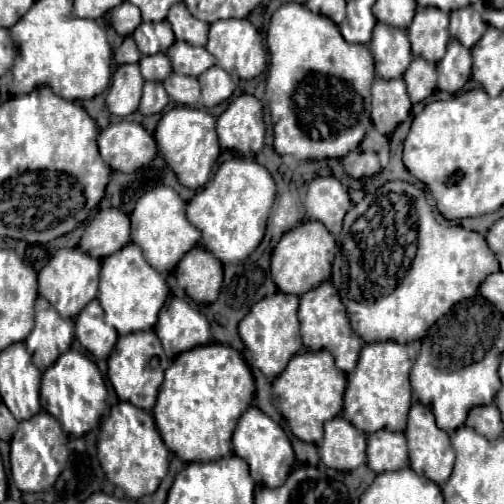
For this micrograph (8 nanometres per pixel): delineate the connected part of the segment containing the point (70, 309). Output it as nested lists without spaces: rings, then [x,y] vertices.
[[[77,247],[73,249],[59,249],[49,263],[39,271],[39,295],[45,297],[63,319],[75,319],[77,313],[97,297],[99,285],[99,269],[101,261],[91,259],[91,255],[83,255]]]

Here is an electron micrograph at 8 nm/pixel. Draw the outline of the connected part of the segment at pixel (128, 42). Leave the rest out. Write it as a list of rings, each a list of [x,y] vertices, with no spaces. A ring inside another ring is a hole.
[[[125,37],[125,41],[121,43],[119,49],[115,49],[115,61],[121,63],[137,63],[141,59],[139,49],[135,47],[135,41],[131,37]]]

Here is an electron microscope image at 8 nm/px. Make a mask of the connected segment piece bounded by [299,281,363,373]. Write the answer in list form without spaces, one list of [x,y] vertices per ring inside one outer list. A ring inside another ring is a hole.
[[[323,281],[319,287],[307,291],[305,295],[299,297],[299,321],[301,321],[301,339],[309,351],[327,349],[335,357],[335,365],[341,371],[351,373],[355,369],[363,341],[353,333],[345,305],[341,303],[339,293],[331,285],[331,281]],[[303,333],[305,333],[305,337],[303,337]]]

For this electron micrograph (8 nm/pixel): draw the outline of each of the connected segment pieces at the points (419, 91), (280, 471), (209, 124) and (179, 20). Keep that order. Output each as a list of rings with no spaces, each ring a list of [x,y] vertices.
[[[415,57],[411,61],[403,79],[407,83],[407,93],[411,97],[411,103],[419,103],[419,101],[427,99],[437,87],[435,65],[427,63],[425,59],[419,59],[419,57]]]
[[[249,407],[241,415],[237,427],[235,427],[235,433],[233,433],[233,451],[235,451],[235,455],[239,455],[241,459],[247,461],[255,483],[267,485],[267,487],[283,485],[295,463],[293,447],[291,447],[289,437],[285,435],[285,431],[257,407]]]
[[[173,107],[161,117],[155,129],[155,141],[159,147],[159,155],[175,171],[181,185],[197,189],[209,181],[211,169],[221,153],[213,115],[193,107]]]
[[[175,3],[169,13],[167,13],[167,21],[171,23],[173,27],[173,33],[175,33],[175,39],[183,39],[191,45],[205,45],[207,43],[207,31],[209,31],[209,25],[195,19],[185,3]]]

